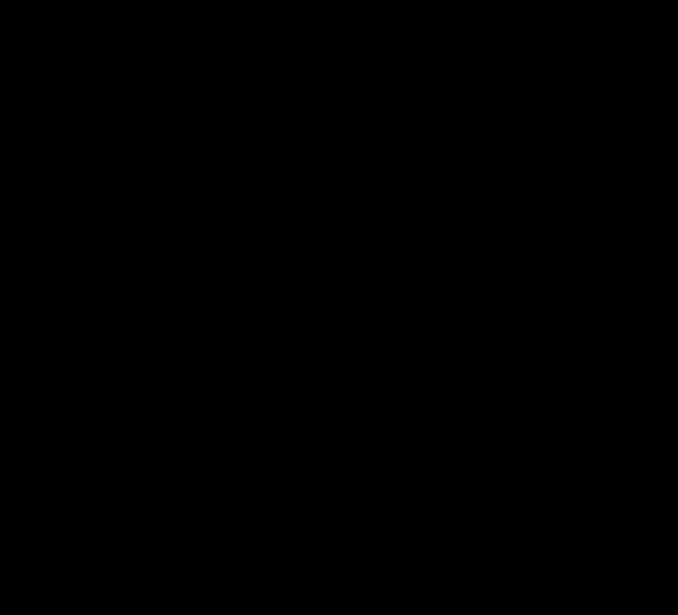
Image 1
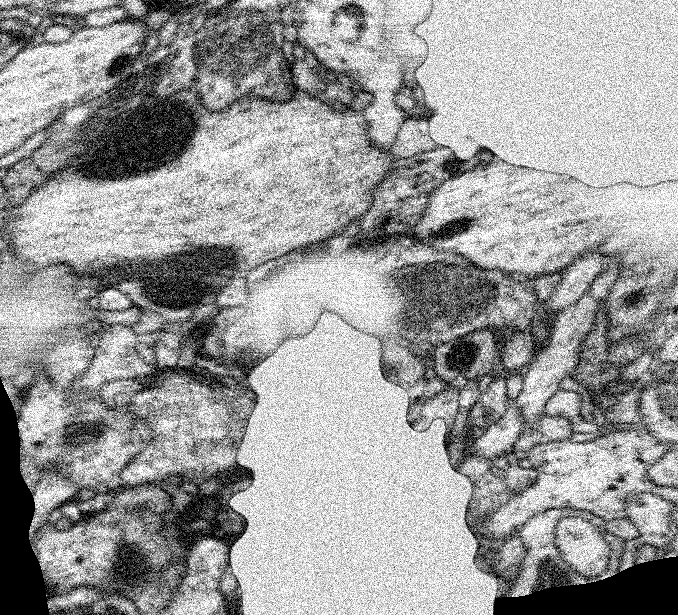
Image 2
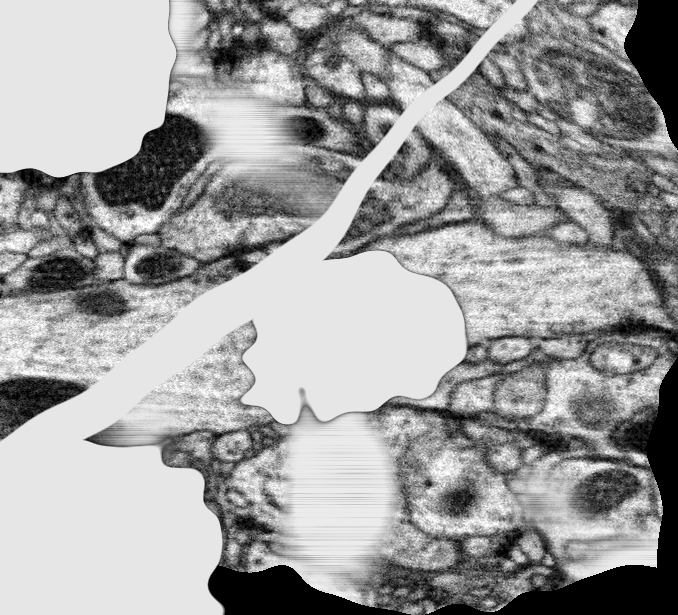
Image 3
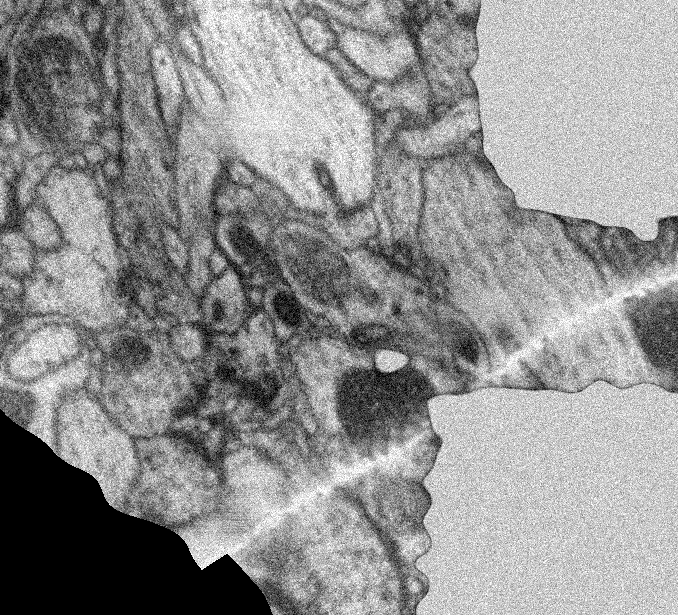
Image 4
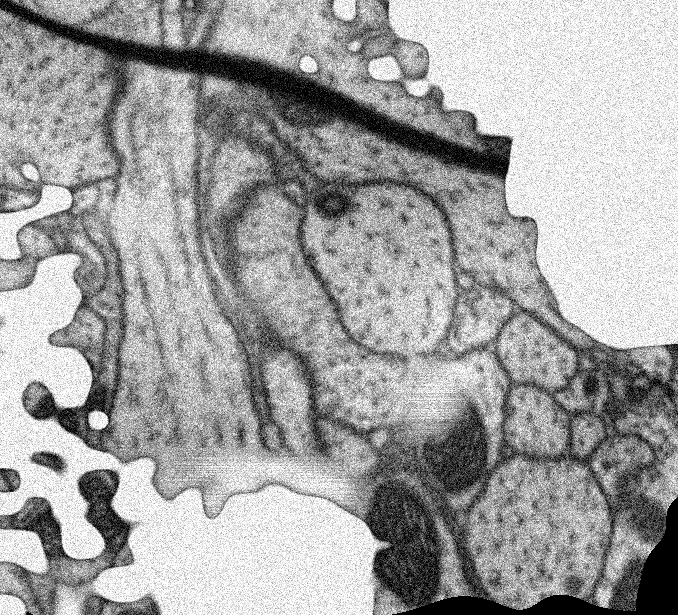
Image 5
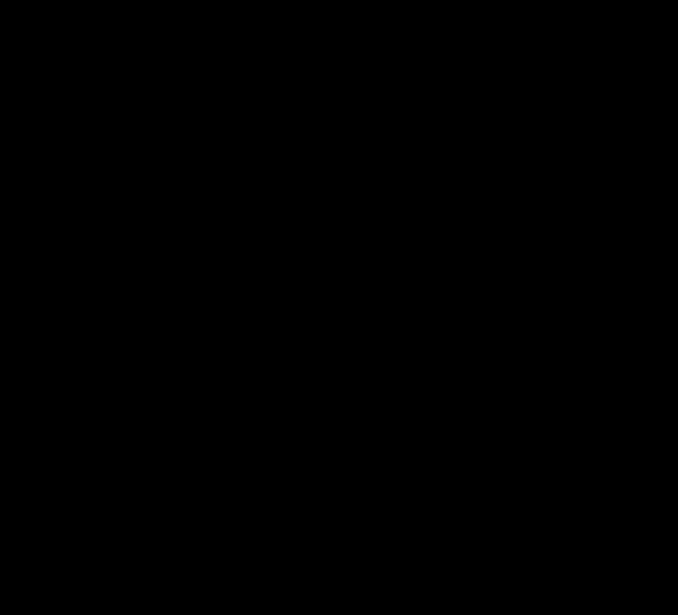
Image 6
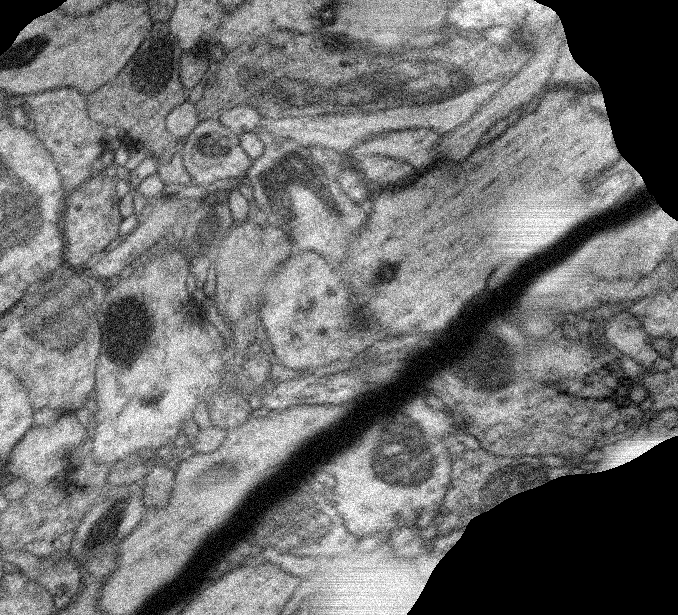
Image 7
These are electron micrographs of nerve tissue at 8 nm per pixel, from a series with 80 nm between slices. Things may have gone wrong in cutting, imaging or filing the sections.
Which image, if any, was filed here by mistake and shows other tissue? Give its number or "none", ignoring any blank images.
5

